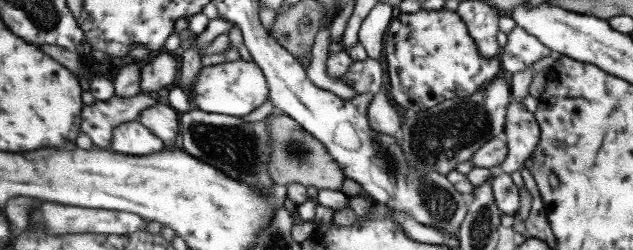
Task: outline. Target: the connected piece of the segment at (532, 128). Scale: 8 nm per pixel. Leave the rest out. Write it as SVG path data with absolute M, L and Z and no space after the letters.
M509 101L507 113L505 113L505 131L503 139L507 141L507 157L501 163L503 173L511 175L515 171L521 171L525 161L531 157L535 145L539 143L541 131L535 121L535 115L525 111L525 107L517 101Z

